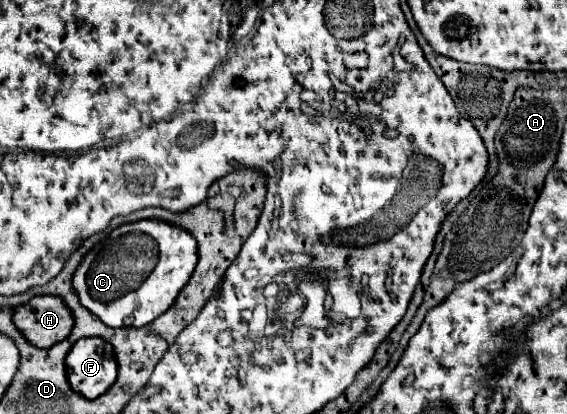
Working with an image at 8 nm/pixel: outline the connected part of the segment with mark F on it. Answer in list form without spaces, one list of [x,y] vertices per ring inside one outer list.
[[[102,338],[78,340],[66,356],[66,376],[72,390],[84,398],[98,398],[118,376],[118,362],[110,342]]]

